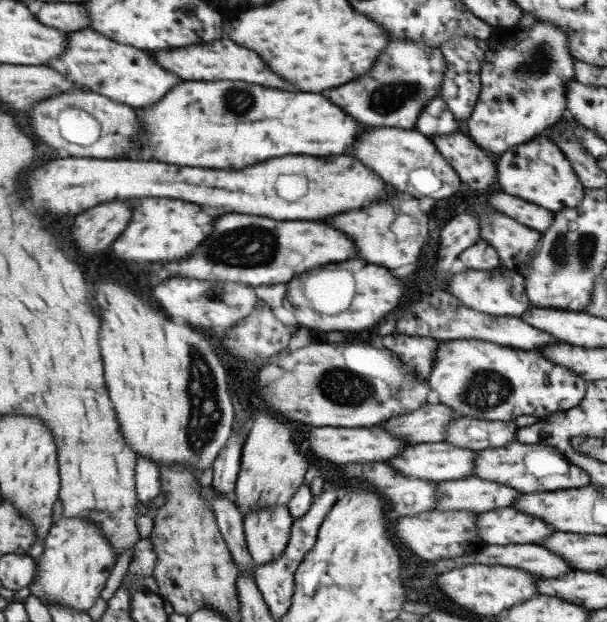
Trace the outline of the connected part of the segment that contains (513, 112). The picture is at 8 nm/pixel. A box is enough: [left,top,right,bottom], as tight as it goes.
[467,21,577,154]

